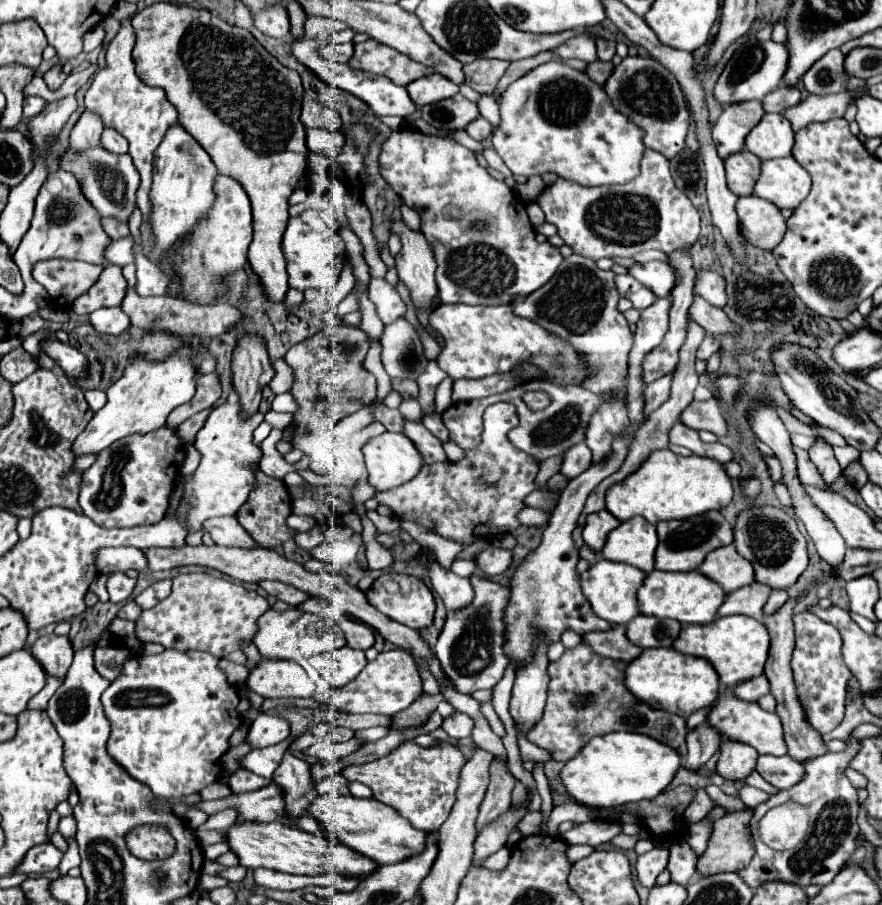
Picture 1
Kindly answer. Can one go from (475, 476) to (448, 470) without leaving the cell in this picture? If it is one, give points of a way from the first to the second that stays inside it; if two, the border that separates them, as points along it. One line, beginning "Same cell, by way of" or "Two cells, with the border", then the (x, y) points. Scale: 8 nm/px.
Same cell, by way of (461, 472)

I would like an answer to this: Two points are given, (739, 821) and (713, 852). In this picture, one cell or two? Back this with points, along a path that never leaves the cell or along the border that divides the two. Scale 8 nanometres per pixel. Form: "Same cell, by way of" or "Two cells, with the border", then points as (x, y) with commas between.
Same cell, by way of (729, 839)

